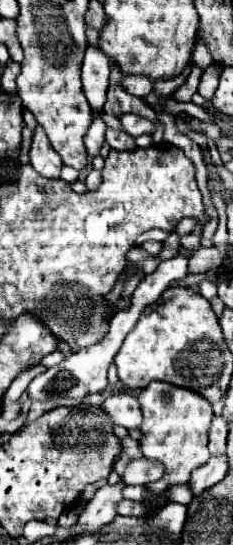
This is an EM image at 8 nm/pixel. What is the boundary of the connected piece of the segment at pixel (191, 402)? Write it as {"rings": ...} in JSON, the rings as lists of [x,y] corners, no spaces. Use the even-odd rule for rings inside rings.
{"rings":[[[151,381],[145,389],[141,389],[139,403],[143,411],[143,423],[139,427],[143,433],[141,451],[147,459],[155,459],[165,465],[163,479],[147,487],[153,493],[161,493],[169,485],[187,483],[191,477],[191,471],[209,461],[207,437],[209,437],[209,425],[213,419],[211,403],[203,395],[193,393],[191,389],[169,385],[163,381]]]}

